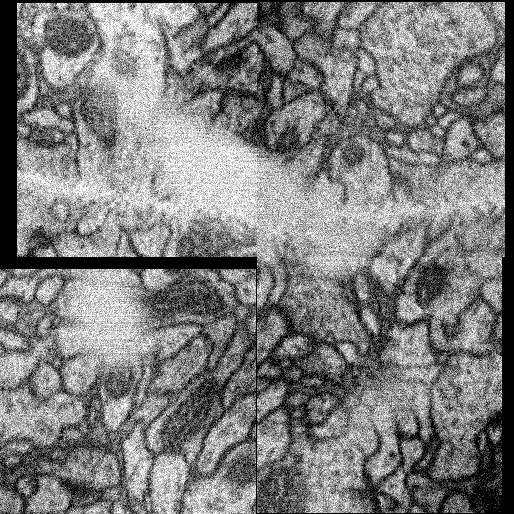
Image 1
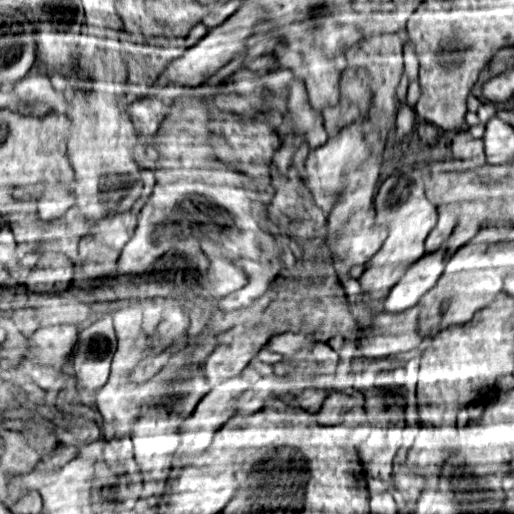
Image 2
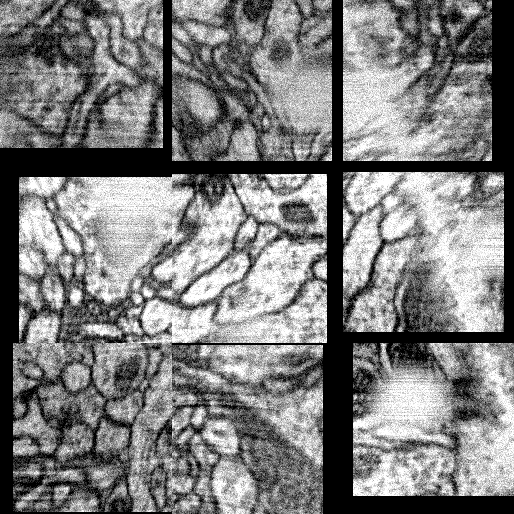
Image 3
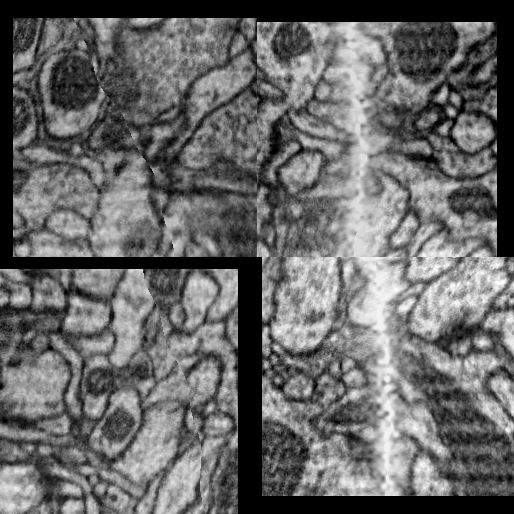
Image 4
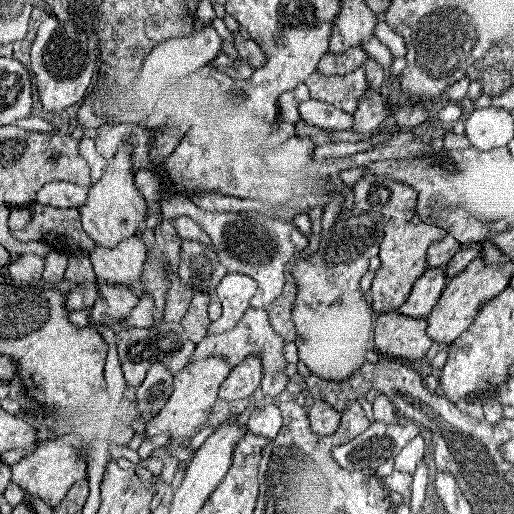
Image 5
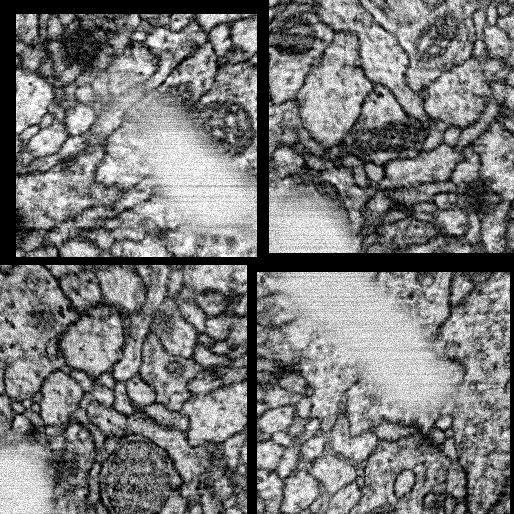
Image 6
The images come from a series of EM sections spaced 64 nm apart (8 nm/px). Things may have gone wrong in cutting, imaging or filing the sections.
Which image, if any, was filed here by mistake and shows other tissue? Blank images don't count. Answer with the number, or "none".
6

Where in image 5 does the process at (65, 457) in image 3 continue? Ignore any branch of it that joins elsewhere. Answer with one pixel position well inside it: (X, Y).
(80, 268)

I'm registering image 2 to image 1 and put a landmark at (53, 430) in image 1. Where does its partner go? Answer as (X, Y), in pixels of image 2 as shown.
(20, 390)

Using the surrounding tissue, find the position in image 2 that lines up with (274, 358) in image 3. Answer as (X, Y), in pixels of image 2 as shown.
(459, 383)

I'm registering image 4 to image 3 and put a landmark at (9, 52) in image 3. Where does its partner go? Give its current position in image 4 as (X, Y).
(226, 111)

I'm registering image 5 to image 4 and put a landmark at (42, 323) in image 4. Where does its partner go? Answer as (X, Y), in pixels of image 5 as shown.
(74, 303)

